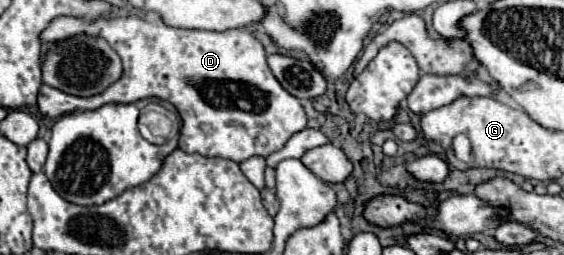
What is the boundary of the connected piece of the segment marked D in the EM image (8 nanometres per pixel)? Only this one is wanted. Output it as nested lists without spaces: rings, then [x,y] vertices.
[[[60,16],[40,32],[40,42],[58,42],[76,34],[102,36],[108,40],[122,58],[124,74],[106,92],[92,98],[76,98],[42,84],[38,108],[48,118],[60,118],[76,110],[94,110],[104,104],[128,104],[152,96],[176,106],[182,118],[180,150],[234,162],[252,156],[266,158],[284,148],[290,136],[306,128],[306,112],[300,100],[290,96],[274,78],[266,64],[262,44],[250,36],[248,30],[184,30],[166,26],[162,18],[146,22],[140,16],[96,20]]]

